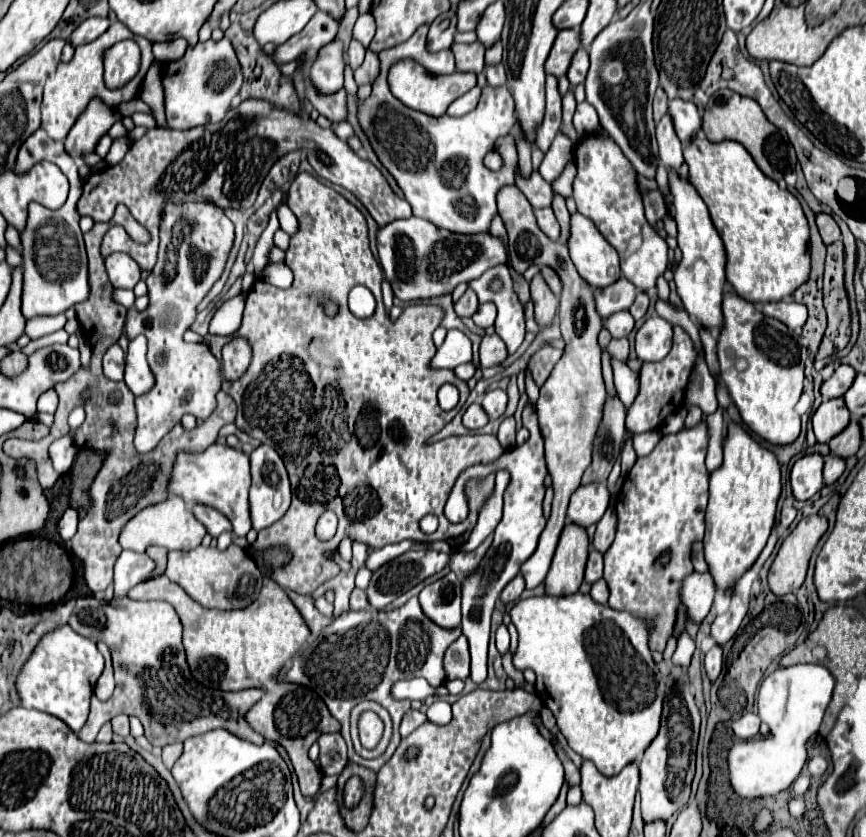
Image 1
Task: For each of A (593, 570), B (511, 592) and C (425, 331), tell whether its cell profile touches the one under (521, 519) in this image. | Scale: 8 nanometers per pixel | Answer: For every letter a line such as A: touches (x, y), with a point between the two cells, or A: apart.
A: apart
B: touches (506, 585)
C: touches (463, 470)

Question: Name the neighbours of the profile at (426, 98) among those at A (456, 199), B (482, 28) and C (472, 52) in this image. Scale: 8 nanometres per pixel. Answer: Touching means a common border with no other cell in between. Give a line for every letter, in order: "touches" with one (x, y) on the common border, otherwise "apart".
A: touches (420, 111)
B: apart
C: touches (465, 71)

